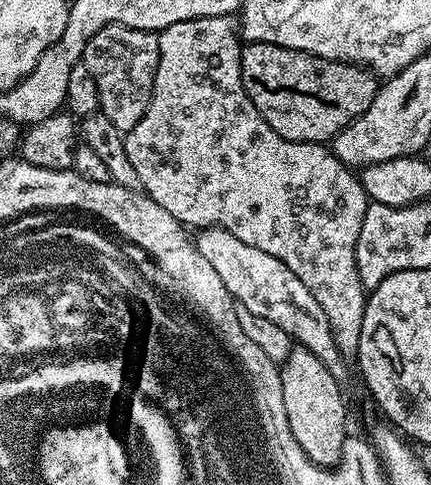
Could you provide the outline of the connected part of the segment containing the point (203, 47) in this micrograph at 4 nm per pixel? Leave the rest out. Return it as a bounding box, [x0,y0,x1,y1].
[124,16,370,351]

